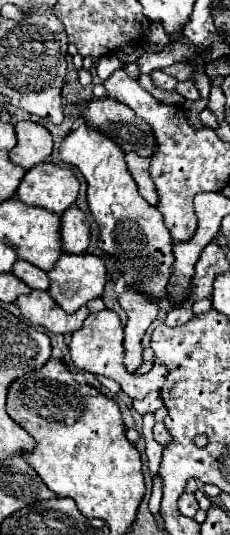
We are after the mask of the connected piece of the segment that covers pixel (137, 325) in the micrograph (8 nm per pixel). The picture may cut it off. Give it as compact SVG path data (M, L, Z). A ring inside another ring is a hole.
M125 287L119 295L119 303L127 313L125 325L125 369L129 373L137 373L139 365L143 365L143 345L141 339L149 325L157 319L159 303L151 301L151 297L143 297L143 293L135 293L135 289Z

